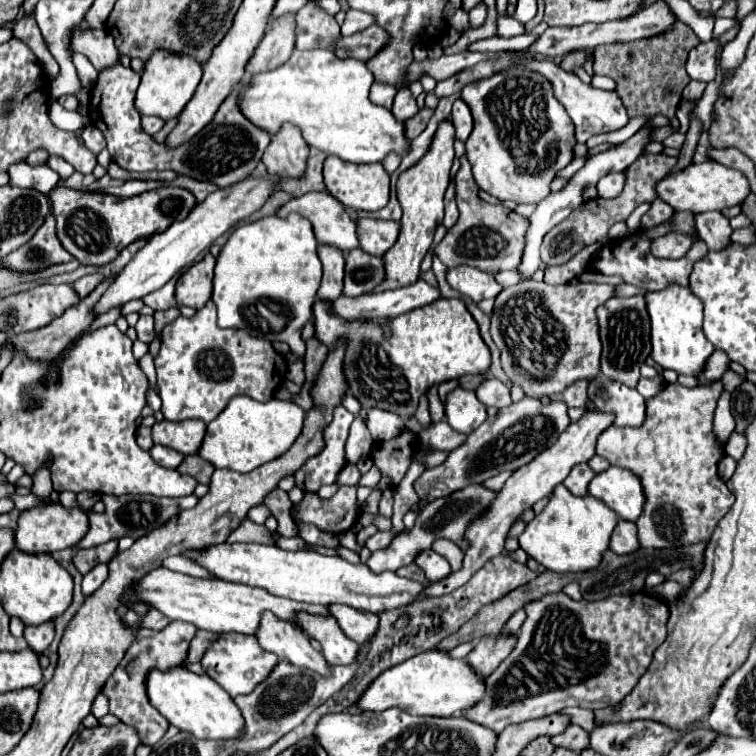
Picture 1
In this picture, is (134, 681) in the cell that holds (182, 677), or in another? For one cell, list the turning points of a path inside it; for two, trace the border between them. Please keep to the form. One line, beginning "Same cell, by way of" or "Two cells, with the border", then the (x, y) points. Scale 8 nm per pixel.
Two cells, with the border (167, 667), (164, 671), (153, 667), (153, 670), (150, 670), (145, 675), (145, 693), (148, 695), (150, 704), (171, 725)

